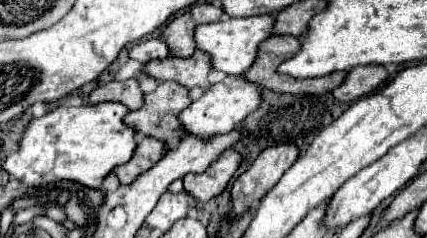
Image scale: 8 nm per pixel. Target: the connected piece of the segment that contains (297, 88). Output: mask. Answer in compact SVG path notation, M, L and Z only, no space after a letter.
M272 35L268 37L264 43L258 45L258 57L256 61L252 63L252 67L244 73L244 79L248 79L250 83L254 85L260 85L260 87L266 87L270 91L276 91L276 93L290 93L290 95L298 95L298 93L312 93L312 95L318 95L318 93L328 93L332 89L336 89L344 77L346 77L346 71L336 71L336 73L330 73L326 77L318 77L318 79L292 79L288 75L280 75L276 73L276 67L286 61L288 57L292 57L296 51L300 49L300 41L296 37L290 37L290 35Z

